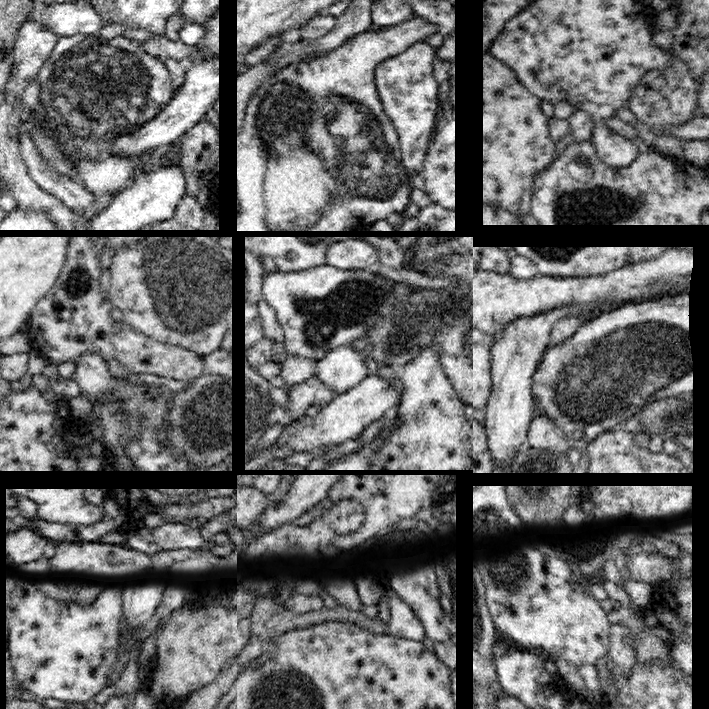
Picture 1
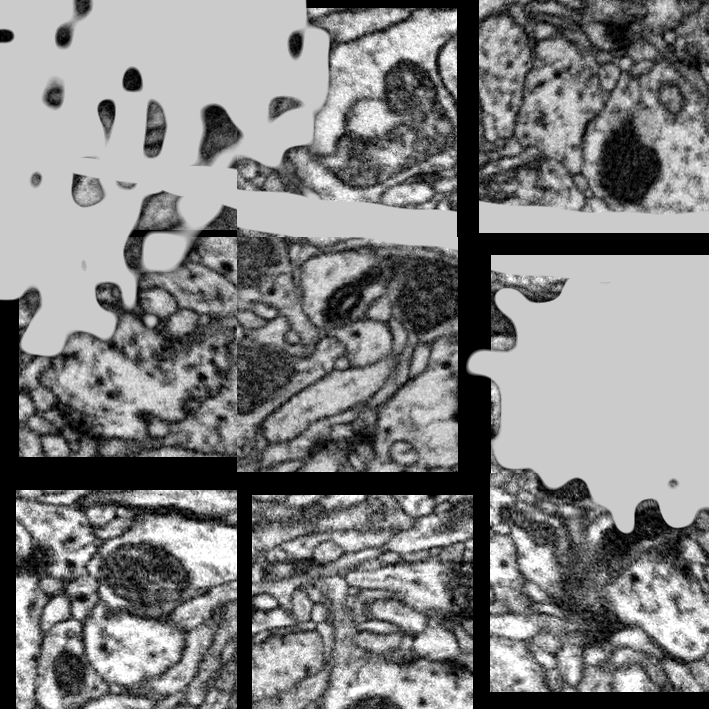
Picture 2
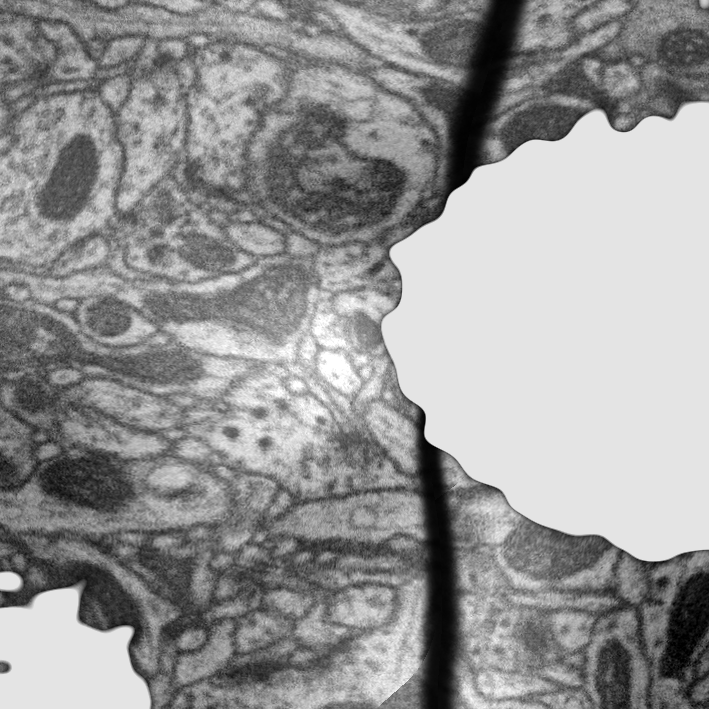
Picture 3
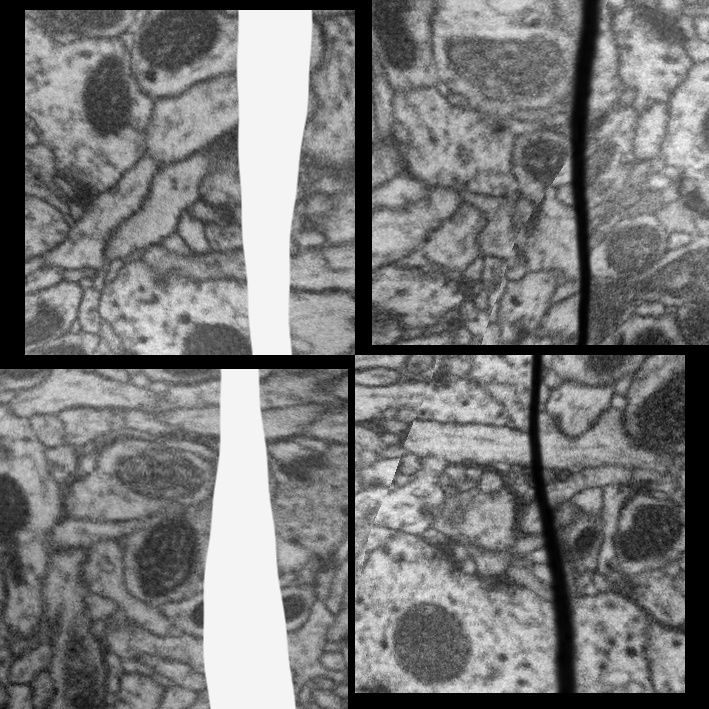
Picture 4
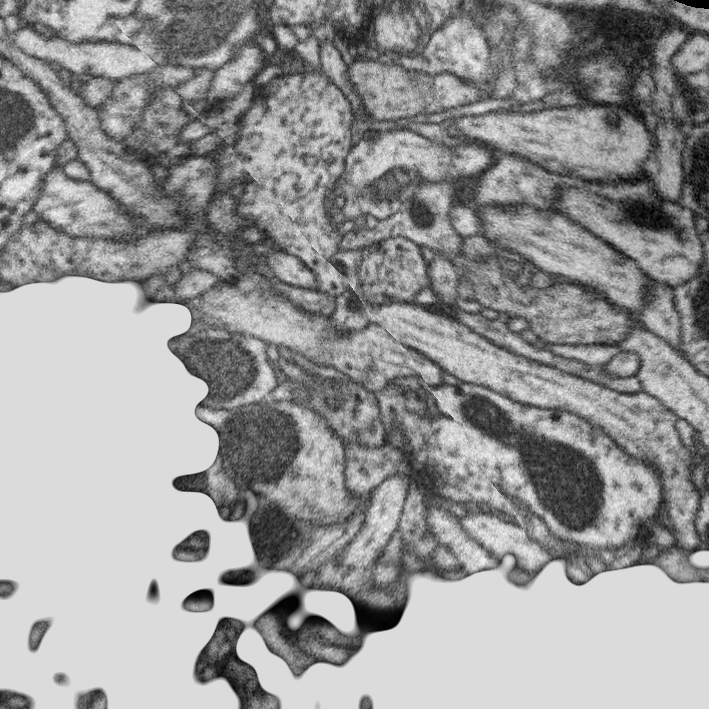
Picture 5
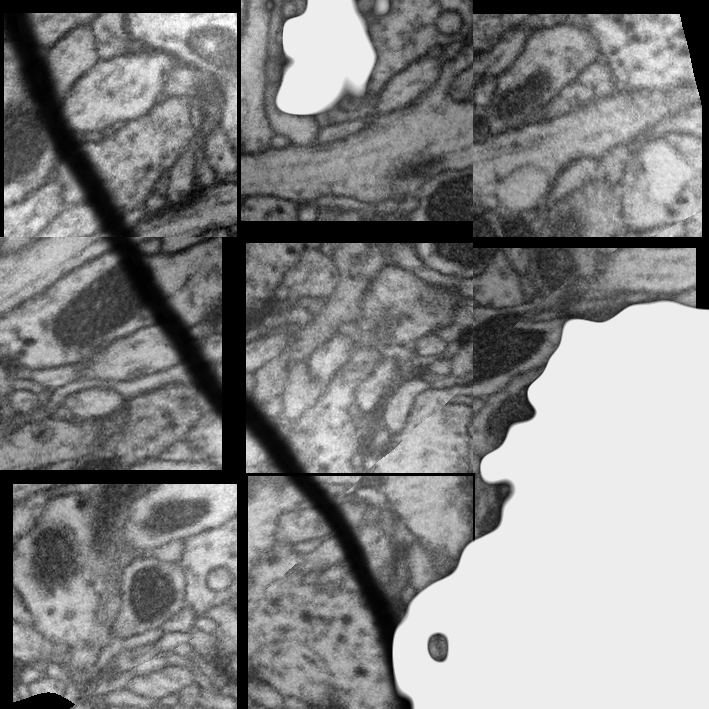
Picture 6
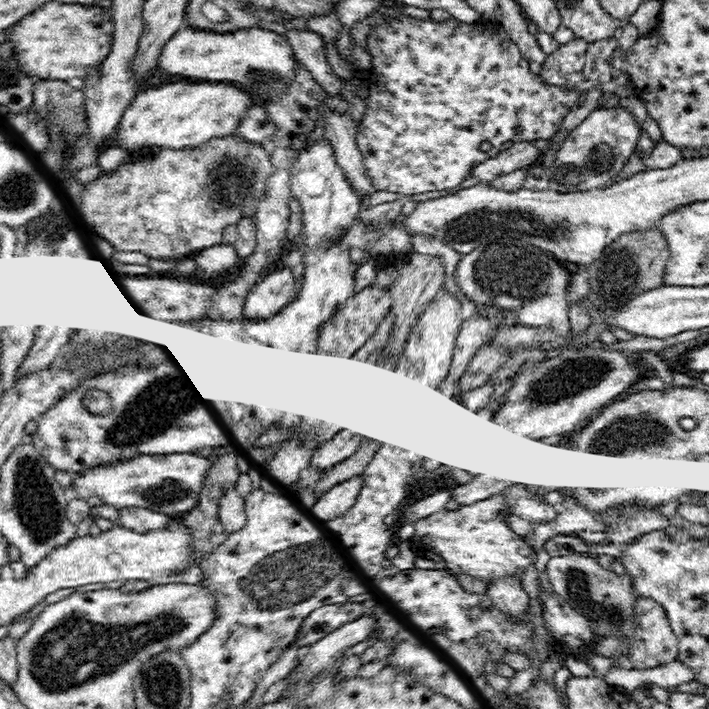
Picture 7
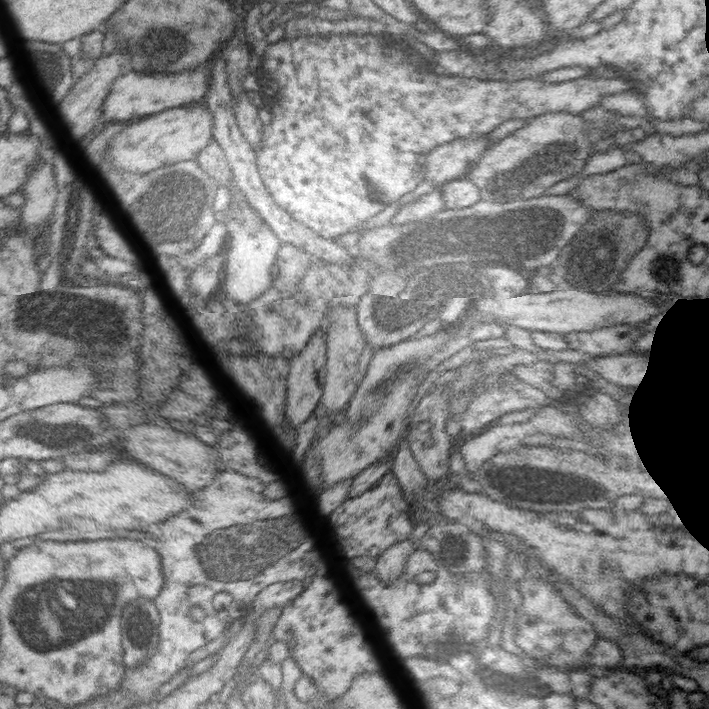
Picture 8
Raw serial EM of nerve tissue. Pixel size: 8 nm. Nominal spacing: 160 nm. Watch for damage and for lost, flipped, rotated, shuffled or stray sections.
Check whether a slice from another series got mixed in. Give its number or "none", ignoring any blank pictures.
none

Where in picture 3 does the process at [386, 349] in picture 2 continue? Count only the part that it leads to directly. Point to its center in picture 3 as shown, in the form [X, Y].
[337, 369]

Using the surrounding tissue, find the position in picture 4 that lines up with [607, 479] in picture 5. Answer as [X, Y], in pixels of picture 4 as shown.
[176, 335]

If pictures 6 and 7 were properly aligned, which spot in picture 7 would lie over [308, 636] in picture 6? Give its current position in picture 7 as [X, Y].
[365, 700]

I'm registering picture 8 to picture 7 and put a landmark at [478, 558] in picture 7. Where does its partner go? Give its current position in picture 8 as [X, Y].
[379, 541]

